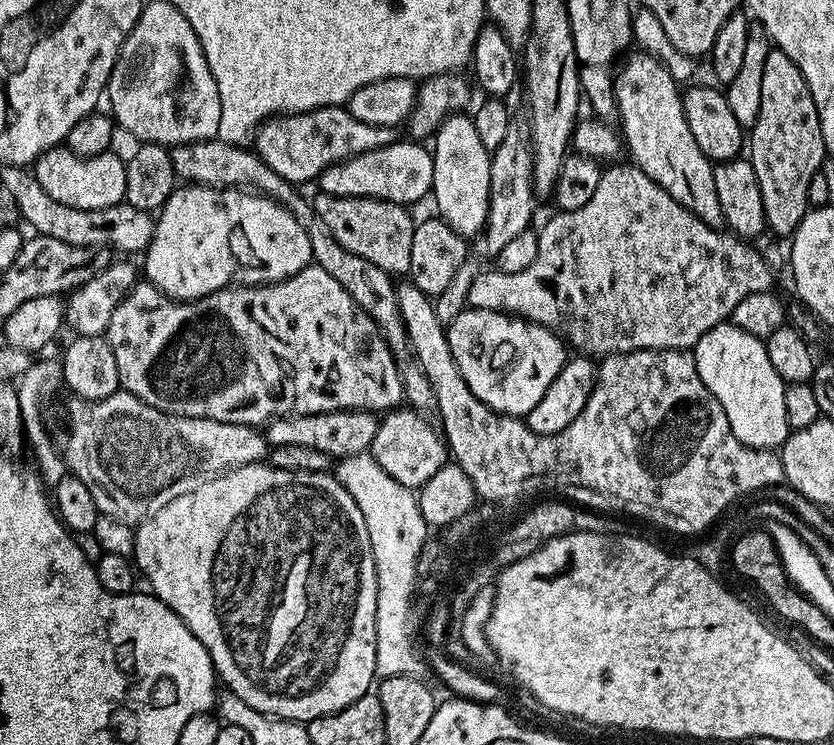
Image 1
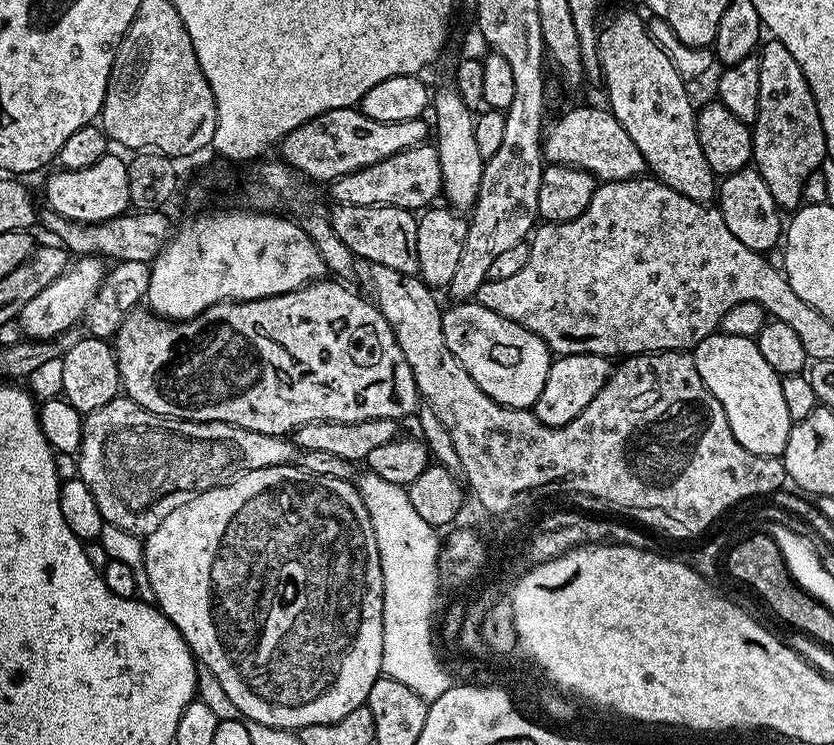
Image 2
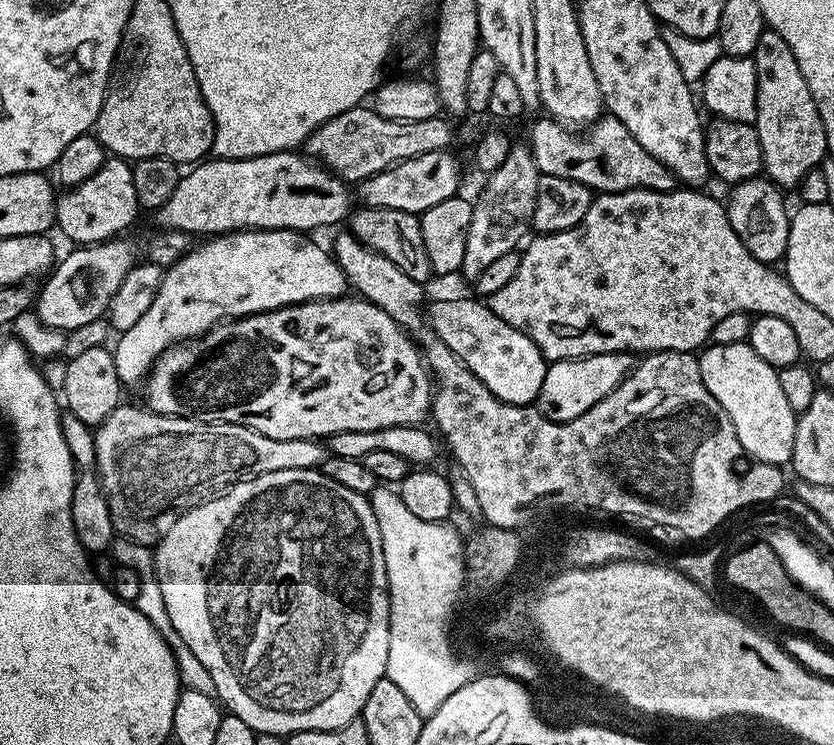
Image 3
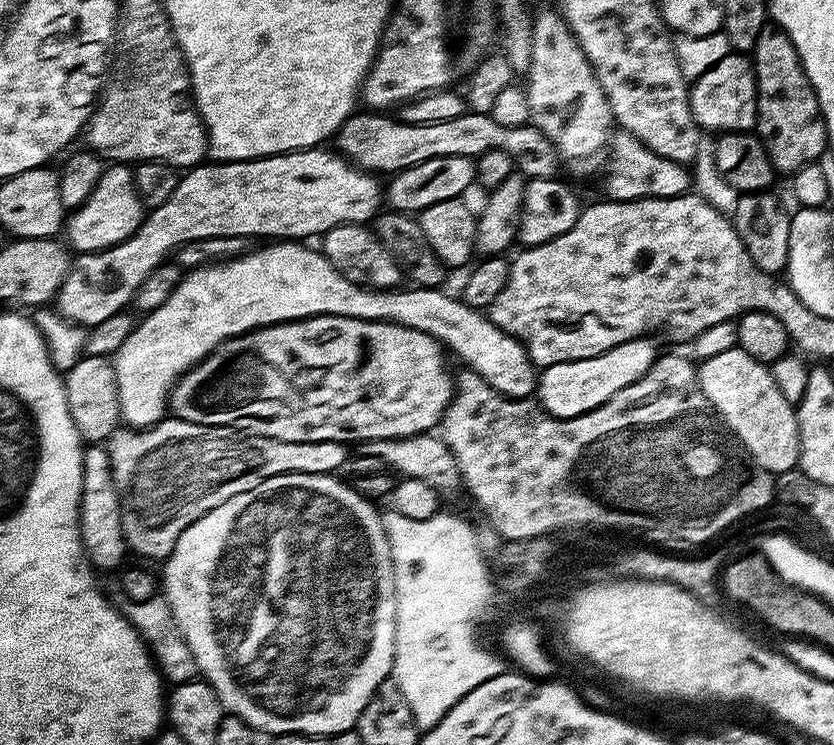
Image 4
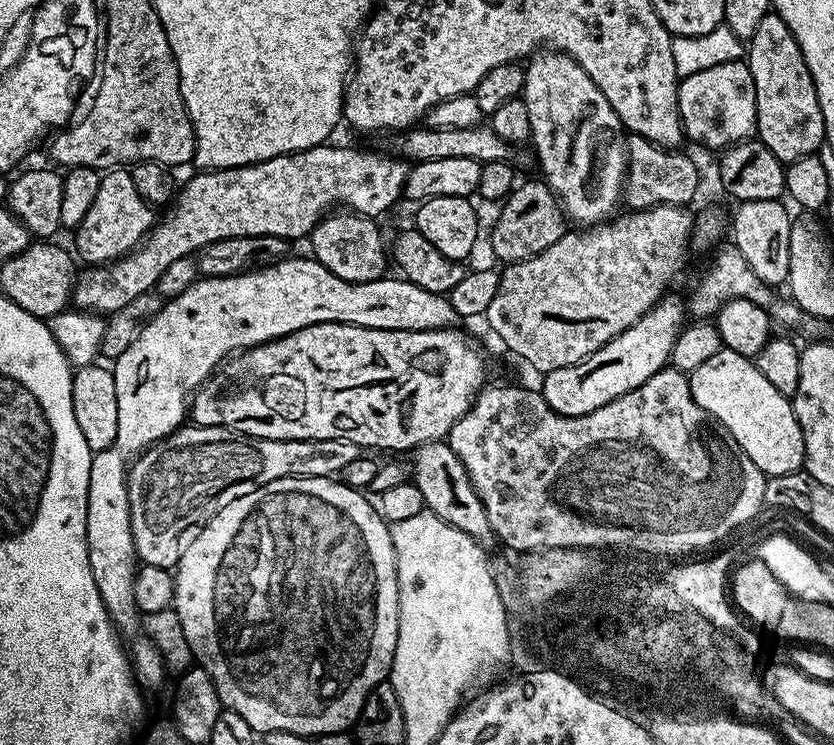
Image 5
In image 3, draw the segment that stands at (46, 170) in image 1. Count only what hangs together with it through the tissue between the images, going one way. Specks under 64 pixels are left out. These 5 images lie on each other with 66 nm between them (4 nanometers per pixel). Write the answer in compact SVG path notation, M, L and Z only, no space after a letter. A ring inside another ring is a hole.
M123 158L105 159L102 170L94 178L86 178L77 188L69 188L59 193L56 202L55 227L76 246L101 244L103 240L119 237L136 220L136 212L141 211L138 198L134 194L132 164Z

